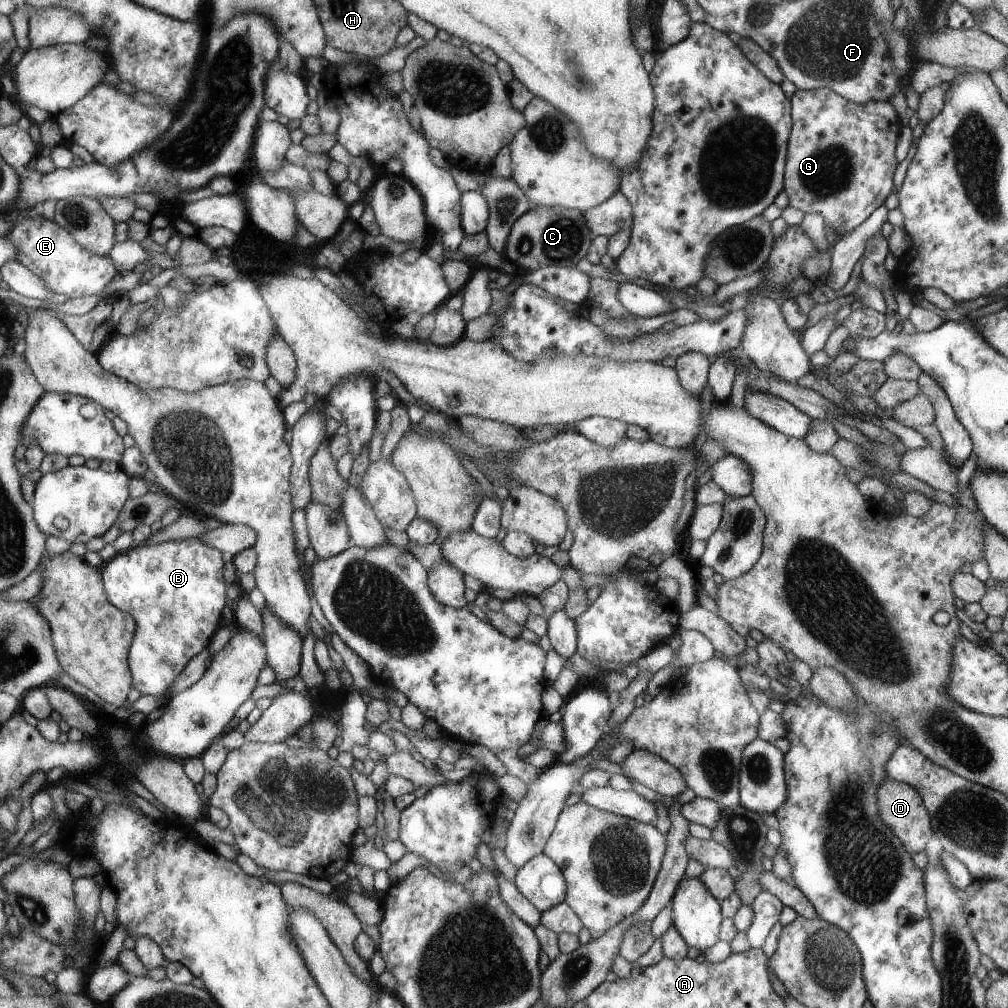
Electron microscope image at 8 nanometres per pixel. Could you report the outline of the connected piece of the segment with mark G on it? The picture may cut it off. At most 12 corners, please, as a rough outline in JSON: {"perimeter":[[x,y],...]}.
{"perimeter":[[797,89],[783,190],[840,238],[885,204],[890,102]]}

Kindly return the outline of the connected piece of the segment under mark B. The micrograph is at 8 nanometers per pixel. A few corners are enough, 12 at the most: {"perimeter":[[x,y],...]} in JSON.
{"perimeter":[[198,538],[138,545],[100,570],[129,613],[133,693],[166,697],[226,606]]}

